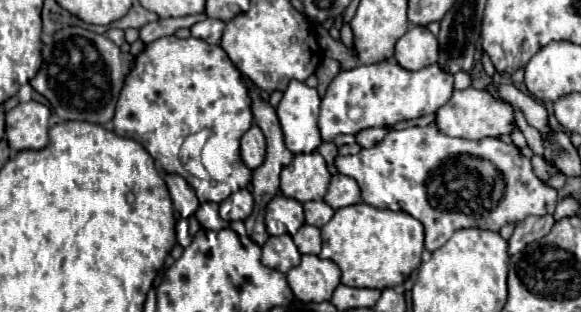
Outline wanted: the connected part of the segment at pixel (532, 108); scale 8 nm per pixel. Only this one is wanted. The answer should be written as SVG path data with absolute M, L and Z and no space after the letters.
M498 84L498 90L500 90L500 96L504 100L508 100L512 106L516 106L516 108L520 108L524 112L524 116L526 116L530 126L540 130L540 134L548 134L548 130L550 130L548 112L540 102L536 102L530 94L520 92L512 84Z

